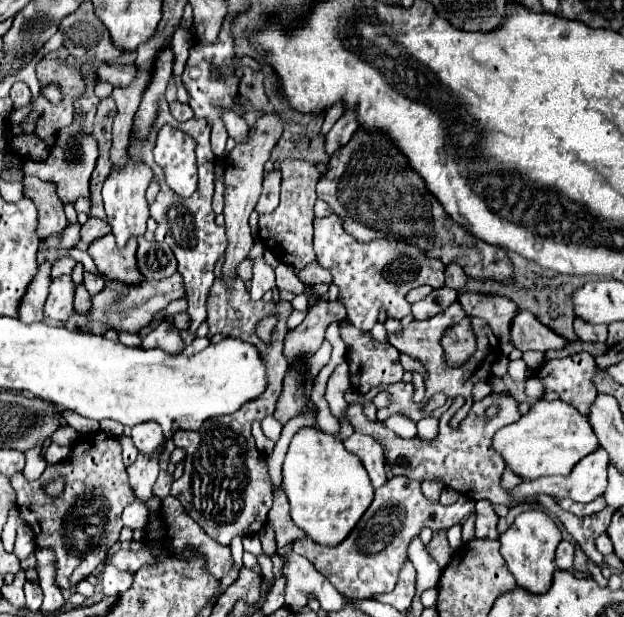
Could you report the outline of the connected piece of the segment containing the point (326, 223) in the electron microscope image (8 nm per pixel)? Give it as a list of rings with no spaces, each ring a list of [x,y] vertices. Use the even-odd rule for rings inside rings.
[[[336,214],[314,218],[314,252],[316,260],[332,272],[334,284],[340,288],[340,300],[348,310],[348,320],[366,332],[374,328],[380,308],[386,308],[388,316],[398,320],[410,314],[406,294],[412,288],[420,284],[444,286],[444,264],[440,260],[430,260],[422,254],[422,250],[406,242],[356,242],[350,234],[344,232],[342,220]]]

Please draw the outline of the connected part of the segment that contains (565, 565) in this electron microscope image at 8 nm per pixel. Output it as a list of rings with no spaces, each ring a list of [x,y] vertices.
[[[560,542],[558,550],[556,550],[556,566],[560,570],[570,570],[572,568],[572,560],[574,560],[574,544]]]

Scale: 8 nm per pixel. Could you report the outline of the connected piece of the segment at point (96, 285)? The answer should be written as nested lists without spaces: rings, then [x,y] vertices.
[[[84,274],[84,286],[90,294],[98,294],[102,292],[102,286],[106,284],[106,276],[94,276],[94,274]]]

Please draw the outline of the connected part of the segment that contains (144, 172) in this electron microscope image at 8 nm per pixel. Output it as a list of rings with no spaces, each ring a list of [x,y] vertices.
[[[132,160],[122,168],[122,172],[120,170],[112,172],[104,182],[102,188],[104,210],[108,216],[108,224],[112,226],[112,234],[116,238],[118,248],[124,248],[124,244],[132,236],[142,236],[146,232],[146,220],[150,214],[148,214],[148,202],[144,198],[144,192],[150,182],[152,182],[152,170],[146,164],[136,164]]]

